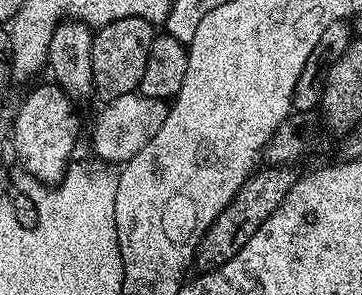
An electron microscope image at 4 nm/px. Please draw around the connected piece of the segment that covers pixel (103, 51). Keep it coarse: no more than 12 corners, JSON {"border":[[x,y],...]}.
{"border":[[138,16],[93,34],[102,101],[137,92],[155,24]]}

